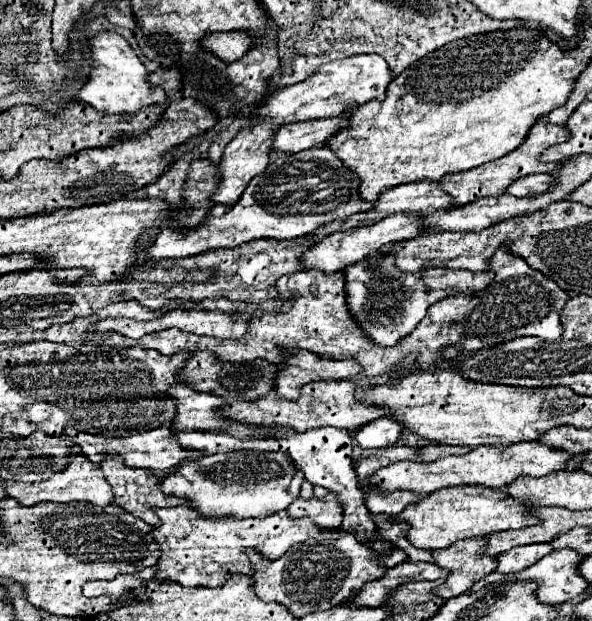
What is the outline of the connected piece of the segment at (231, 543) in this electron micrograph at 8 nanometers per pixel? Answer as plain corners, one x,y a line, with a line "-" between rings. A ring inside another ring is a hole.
181,506
181,516
175,522
153,528
153,538
161,548
157,562
157,578
173,580
181,586
221,586
227,572
251,574
249,560
243,548
255,548
269,560
281,558
293,544
307,540
333,538
329,530
315,526
309,518
293,520
287,512
271,514
267,518
245,518
245,520
207,520
191,508

